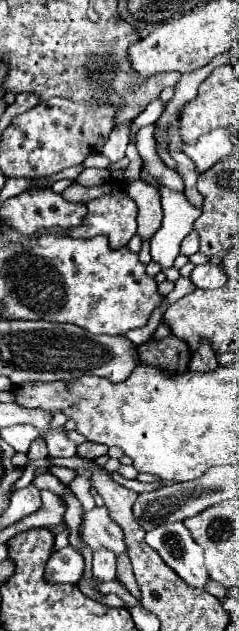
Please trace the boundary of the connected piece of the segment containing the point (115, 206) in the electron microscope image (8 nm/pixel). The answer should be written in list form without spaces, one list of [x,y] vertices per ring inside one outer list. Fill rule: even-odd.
[[[110,180],[108,186],[110,186],[110,192],[108,192],[108,194],[104,194],[104,196],[100,196],[100,198],[94,198],[94,200],[86,202],[88,214],[86,214],[86,218],[82,218],[82,224],[80,224],[80,226],[68,228],[68,230],[50,228],[50,232],[74,236],[74,238],[88,238],[88,236],[98,236],[98,234],[102,234],[102,236],[108,238],[112,250],[118,250],[118,248],[126,246],[128,240],[136,234],[136,214],[138,214],[138,212],[136,212],[136,202],[128,196],[124,182]]]

